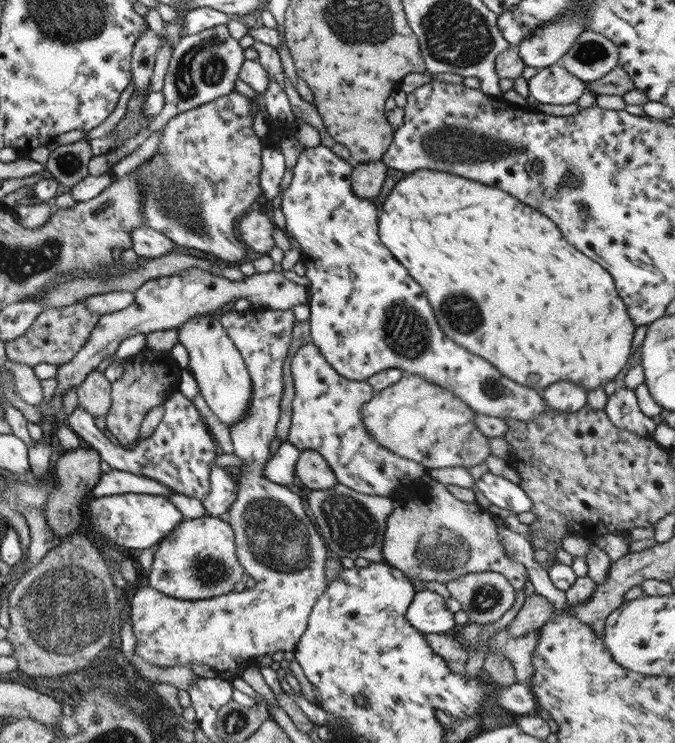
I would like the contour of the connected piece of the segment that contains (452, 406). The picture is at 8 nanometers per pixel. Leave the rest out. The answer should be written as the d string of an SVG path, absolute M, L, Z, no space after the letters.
M407 373L383 392L376 392L361 407L367 431L394 454L419 462L428 470L453 466L470 468L483 464L492 453L489 437L475 423L475 411L452 392L436 385Z

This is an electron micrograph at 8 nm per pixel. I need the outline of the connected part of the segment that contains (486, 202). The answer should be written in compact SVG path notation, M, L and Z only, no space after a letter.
M428 169L404 175L404 178L394 185L392 192L386 197L382 204L382 212L383 214L379 217L381 241L400 265L408 270L413 280L420 284L444 335L463 346L468 352L492 362L504 376L522 386L539 391L558 381L572 381L583 386L588 393L592 389L604 387L626 366L631 356L632 340L637 328L628 316L624 302L617 294L612 276L602 266L572 246L564 235L560 234L557 224L544 213L538 212L525 202L505 193L504 190L452 173Z

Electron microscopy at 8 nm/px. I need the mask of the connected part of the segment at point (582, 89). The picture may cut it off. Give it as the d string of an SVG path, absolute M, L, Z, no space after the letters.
M561 64L540 69L527 81L530 96L542 104L574 104L586 94L586 82Z

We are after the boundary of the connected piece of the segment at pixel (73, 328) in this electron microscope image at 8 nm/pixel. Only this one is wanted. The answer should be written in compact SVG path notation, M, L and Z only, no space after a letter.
M84 300L64 307L46 307L32 323L22 338L8 341L5 344L7 360L36 366L40 363L65 365L86 344L94 326L98 324L100 315L90 312Z

